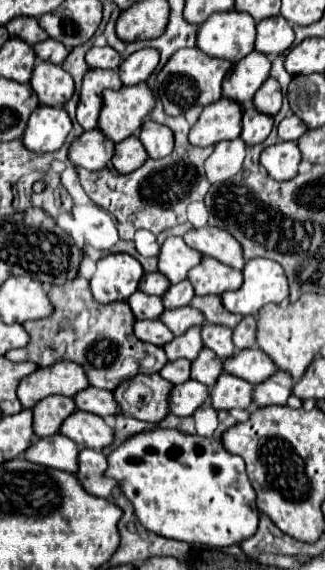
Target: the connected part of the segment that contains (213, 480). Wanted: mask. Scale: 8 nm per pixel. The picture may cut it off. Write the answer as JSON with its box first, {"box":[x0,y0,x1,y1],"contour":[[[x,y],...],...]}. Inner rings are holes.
{"box":[105,428,259,548],"contour":[[[155,428],[147,430],[145,434],[133,434],[129,442],[123,442],[107,456],[107,462],[109,468],[105,470],[105,476],[119,484],[121,492],[133,504],[139,524],[159,536],[221,548],[239,544],[257,530],[259,510],[255,506],[255,490],[245,472],[245,462],[237,454],[227,452],[215,438]]]}

